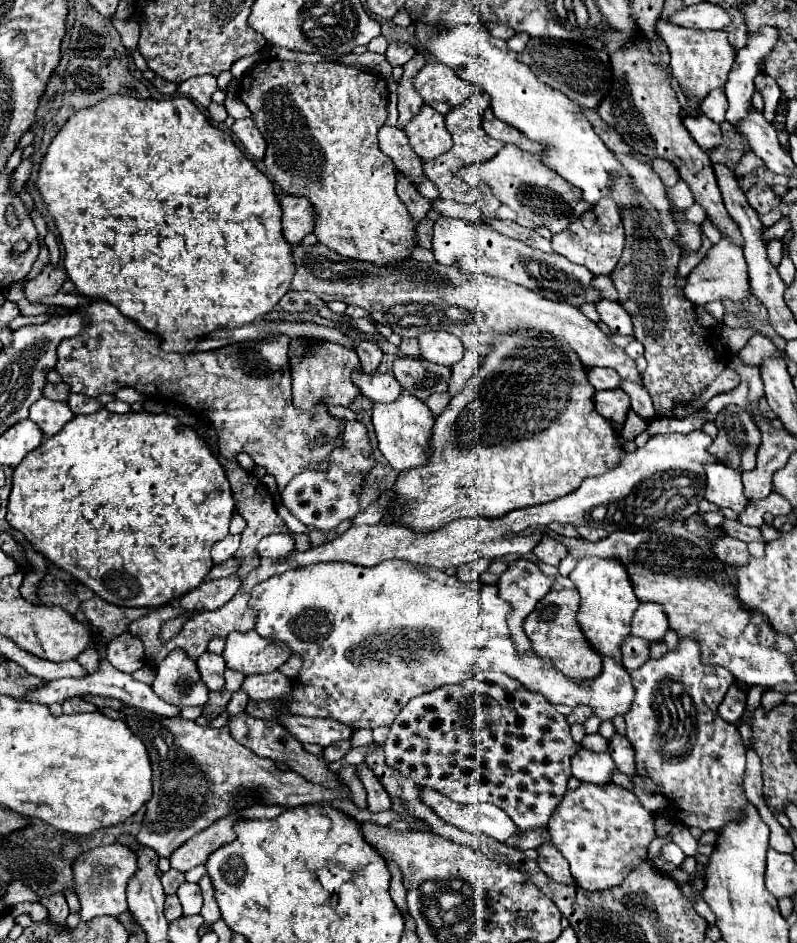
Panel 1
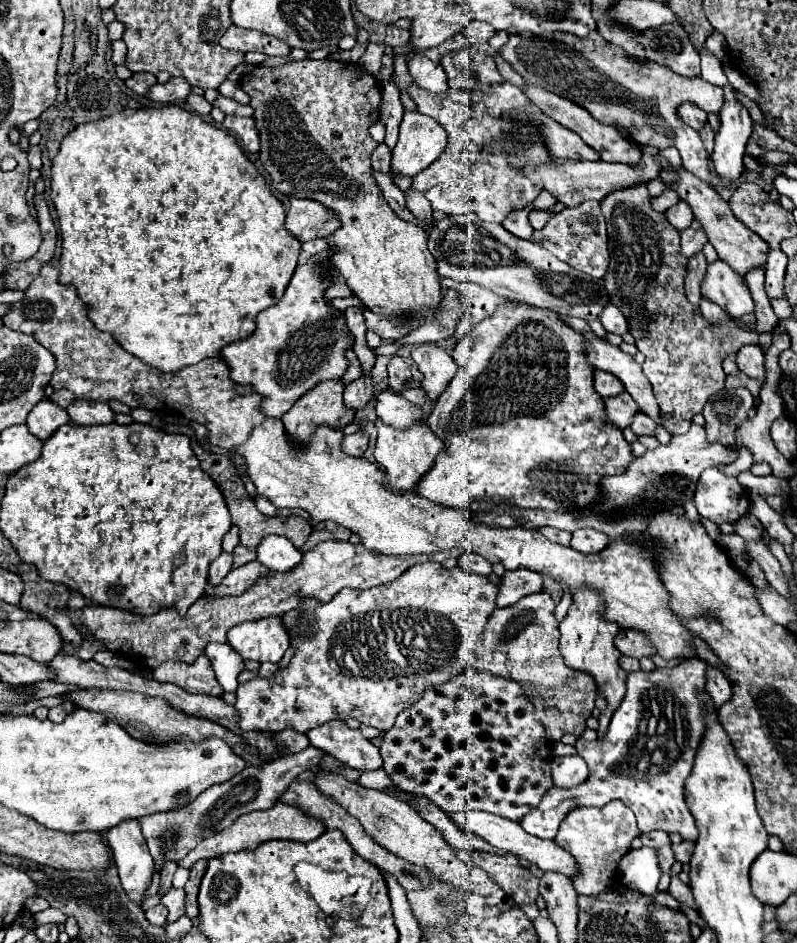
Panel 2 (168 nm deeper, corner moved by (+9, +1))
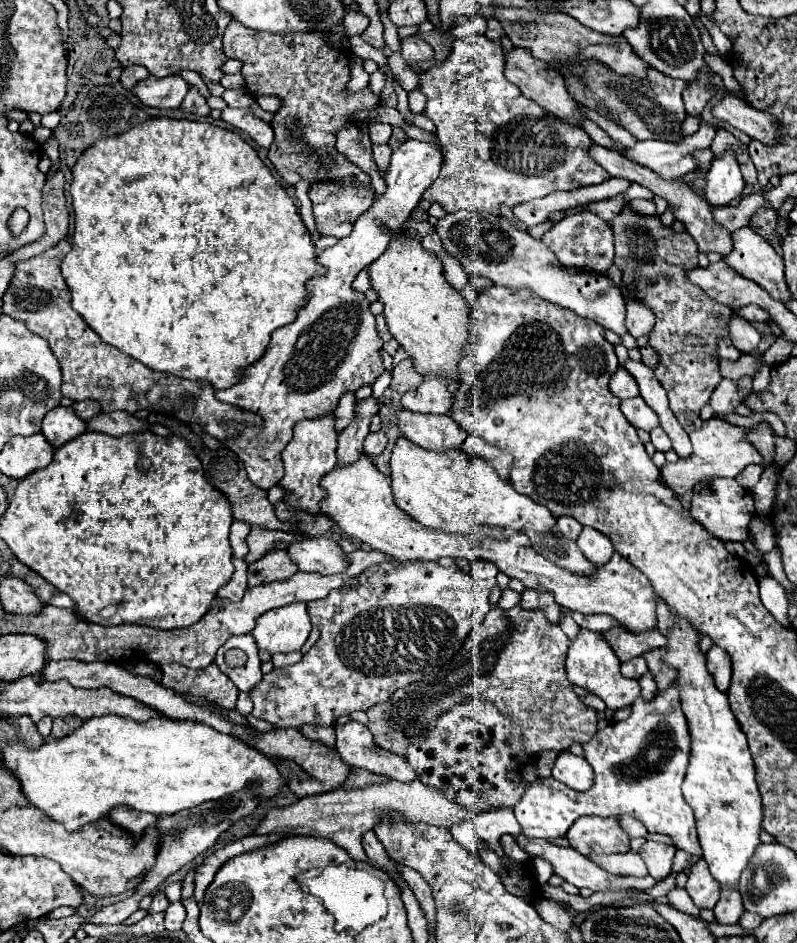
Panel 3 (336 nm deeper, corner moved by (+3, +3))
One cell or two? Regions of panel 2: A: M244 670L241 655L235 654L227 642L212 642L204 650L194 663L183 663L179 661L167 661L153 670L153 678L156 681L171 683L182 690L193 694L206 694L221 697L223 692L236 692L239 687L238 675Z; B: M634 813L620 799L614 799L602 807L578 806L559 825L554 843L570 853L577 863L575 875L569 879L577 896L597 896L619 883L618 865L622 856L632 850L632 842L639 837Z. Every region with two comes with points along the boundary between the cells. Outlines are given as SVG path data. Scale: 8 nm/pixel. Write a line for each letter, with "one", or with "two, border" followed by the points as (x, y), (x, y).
A: two, border (204, 654), (208, 657), (215, 678), (223, 691)
B: one

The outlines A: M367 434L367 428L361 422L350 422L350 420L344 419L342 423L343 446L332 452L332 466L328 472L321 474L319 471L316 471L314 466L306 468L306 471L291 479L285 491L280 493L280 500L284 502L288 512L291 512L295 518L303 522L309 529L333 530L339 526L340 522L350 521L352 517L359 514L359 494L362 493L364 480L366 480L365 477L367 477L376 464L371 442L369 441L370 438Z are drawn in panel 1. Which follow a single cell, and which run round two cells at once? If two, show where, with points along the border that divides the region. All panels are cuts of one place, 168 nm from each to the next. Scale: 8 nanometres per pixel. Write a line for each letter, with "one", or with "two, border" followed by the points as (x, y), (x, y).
A: one

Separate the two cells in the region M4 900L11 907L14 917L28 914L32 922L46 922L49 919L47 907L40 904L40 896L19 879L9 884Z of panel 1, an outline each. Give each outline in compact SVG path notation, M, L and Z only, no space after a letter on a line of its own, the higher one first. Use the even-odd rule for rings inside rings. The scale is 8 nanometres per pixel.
M15 879L14 882L9 884L7 888L7 893L4 897L5 903L8 904L9 907L14 907L17 904L30 901L30 902L40 902L42 900L40 896L36 895L31 888L28 888L21 882L19 879Z
M26 901L17 904L11 908L11 912L14 917L28 914L32 922L46 922L49 919L47 907L40 902Z

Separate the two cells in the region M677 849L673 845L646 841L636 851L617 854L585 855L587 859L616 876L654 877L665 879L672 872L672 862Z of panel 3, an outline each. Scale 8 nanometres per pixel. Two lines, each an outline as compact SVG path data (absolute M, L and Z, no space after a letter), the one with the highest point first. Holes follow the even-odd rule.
M649 840L638 849L637 853L640 854L640 857L643 857L649 876L660 881L672 872L672 862L676 850L673 845Z
M627 851L627 853L617 854L591 854L585 855L587 859L598 865L601 869L605 869L607 873L613 873L616 876L649 876L646 863L643 857L640 857L636 851Z

